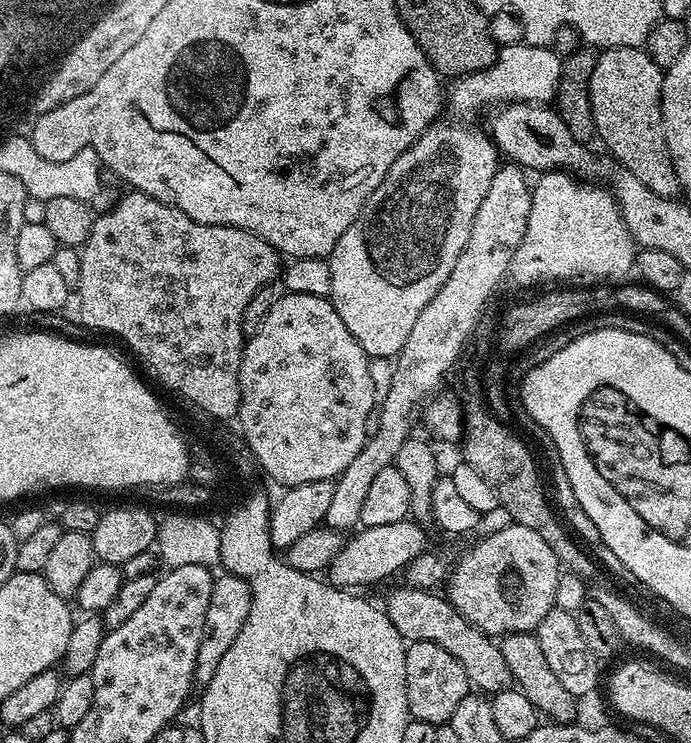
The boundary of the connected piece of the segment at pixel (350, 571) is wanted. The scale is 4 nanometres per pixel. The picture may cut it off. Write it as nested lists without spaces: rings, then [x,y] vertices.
[[[412,518],[389,522],[387,526],[361,527],[345,539],[336,557],[328,563],[327,583],[345,590],[364,590],[360,588],[388,580],[395,572],[403,573],[429,547],[424,527],[423,523]]]

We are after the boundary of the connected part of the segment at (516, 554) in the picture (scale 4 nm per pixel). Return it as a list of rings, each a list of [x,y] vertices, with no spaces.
[[[513,522],[498,534],[480,536],[473,548],[460,556],[452,577],[447,577],[446,599],[478,630],[493,638],[509,636],[515,632],[535,633],[536,627],[556,607],[554,590],[562,565],[554,550],[546,546],[539,534],[530,526]]]

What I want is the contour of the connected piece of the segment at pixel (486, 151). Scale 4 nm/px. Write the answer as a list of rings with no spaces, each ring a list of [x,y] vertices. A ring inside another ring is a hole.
[[[523,42],[508,44],[505,48],[503,45],[489,68],[453,79],[452,89],[449,87],[446,92],[446,104],[449,109],[452,107],[452,116],[456,120],[449,124],[431,124],[401,154],[398,162],[390,166],[386,178],[382,178],[378,190],[370,194],[350,230],[338,238],[334,250],[326,258],[330,266],[330,299],[334,310],[338,310],[338,318],[346,322],[346,330],[354,334],[358,346],[362,346],[370,358],[394,358],[402,346],[406,346],[406,338],[418,314],[426,310],[430,298],[442,290],[442,282],[450,278],[450,270],[454,270],[454,262],[458,262],[458,254],[462,254],[466,238],[470,238],[474,214],[478,214],[478,206],[482,206],[482,198],[486,198],[486,190],[490,190],[490,181],[500,168],[502,156],[491,135],[485,129],[483,132],[475,128],[468,119],[483,108],[555,101],[562,75],[562,60],[552,51],[551,47],[539,48]]]

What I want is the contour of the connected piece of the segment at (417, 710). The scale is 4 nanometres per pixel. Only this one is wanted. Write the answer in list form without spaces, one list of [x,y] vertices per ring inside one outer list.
[[[411,642],[405,647],[406,654],[406,702],[408,714],[413,720],[430,724],[447,724],[452,719],[458,702],[470,694],[466,670],[454,654],[434,646],[434,642]]]

